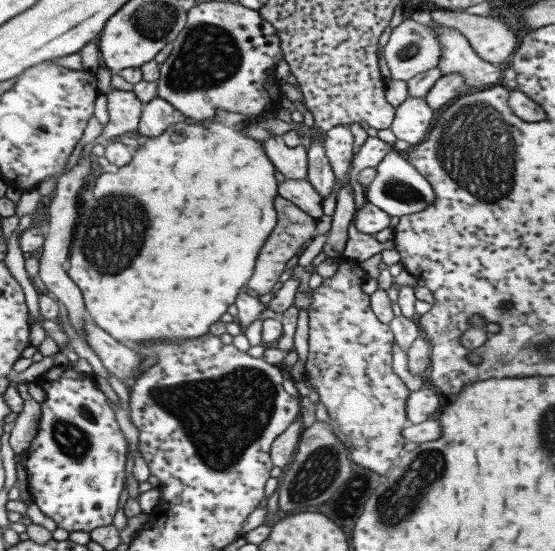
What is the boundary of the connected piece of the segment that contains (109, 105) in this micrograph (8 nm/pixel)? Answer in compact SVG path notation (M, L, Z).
M100 66L95 73L97 88L104 95L106 101L106 123L102 127L102 134L96 137L92 143L84 145L91 149L96 144L104 144L108 139L116 136L135 135L143 103L136 97L133 91L120 91L108 88L108 69Z

